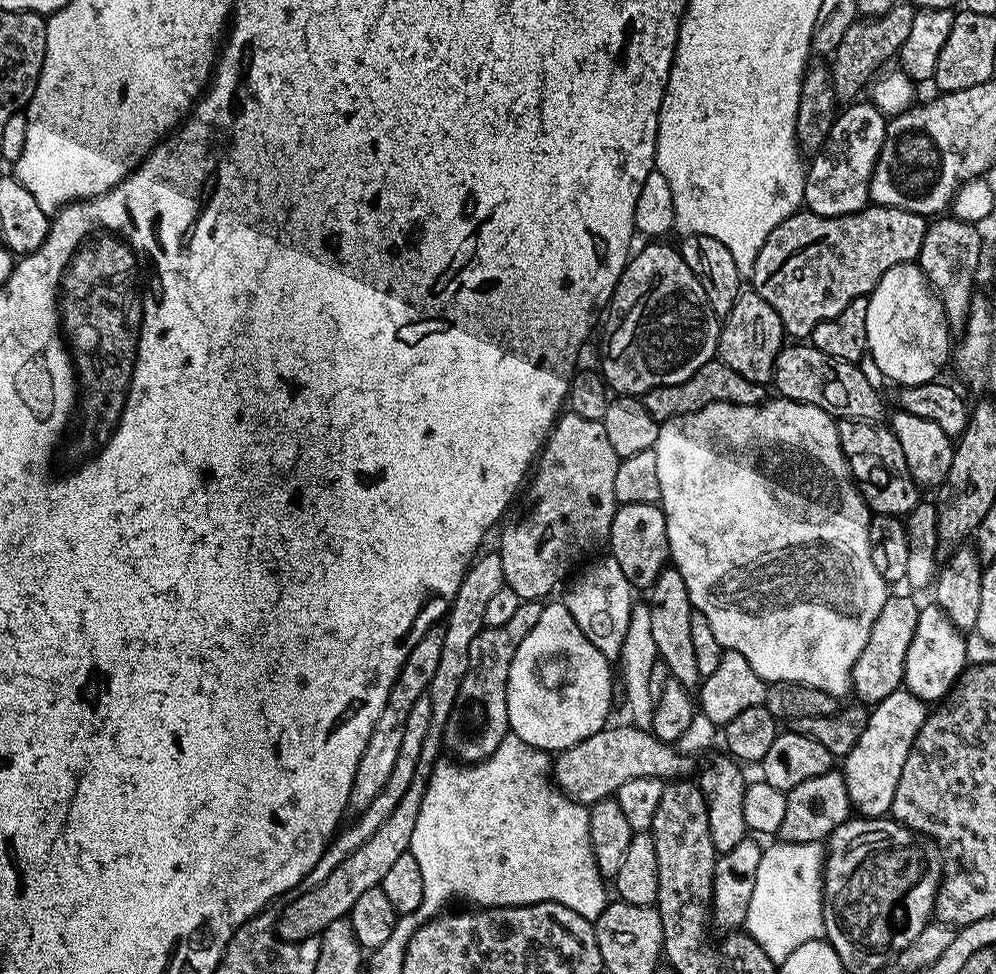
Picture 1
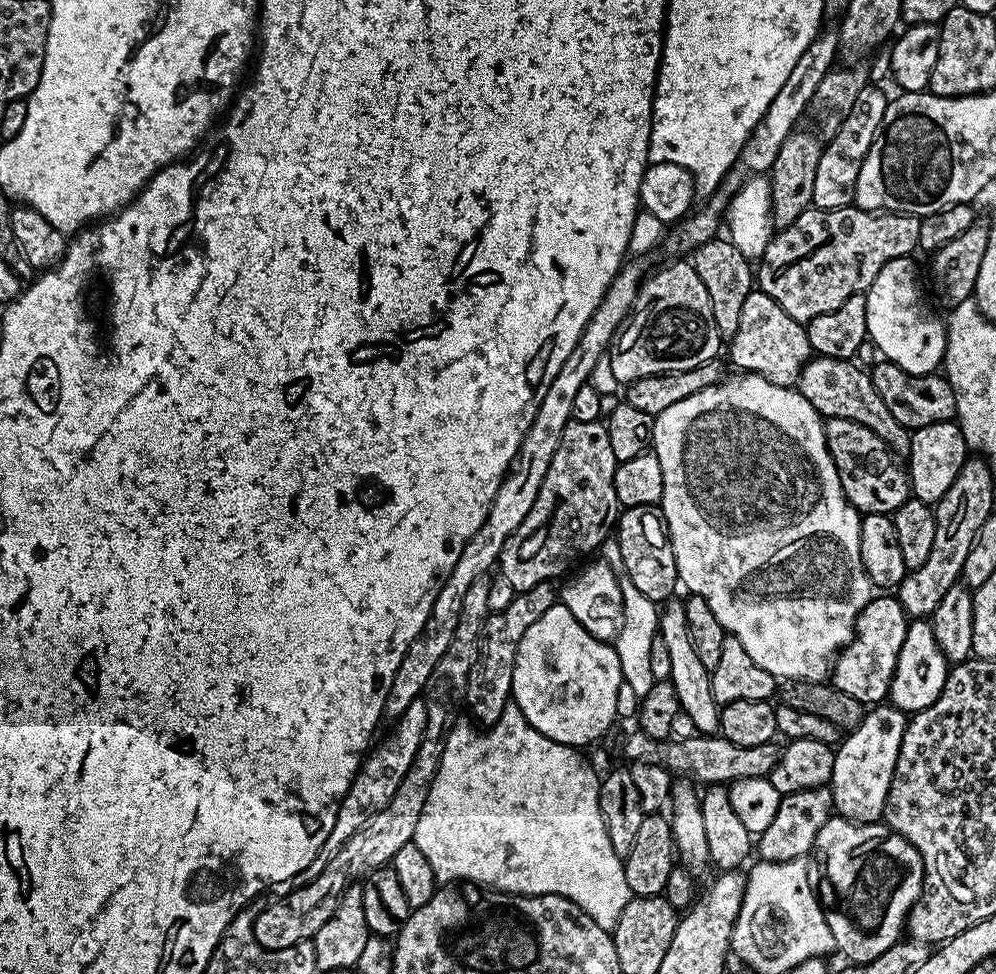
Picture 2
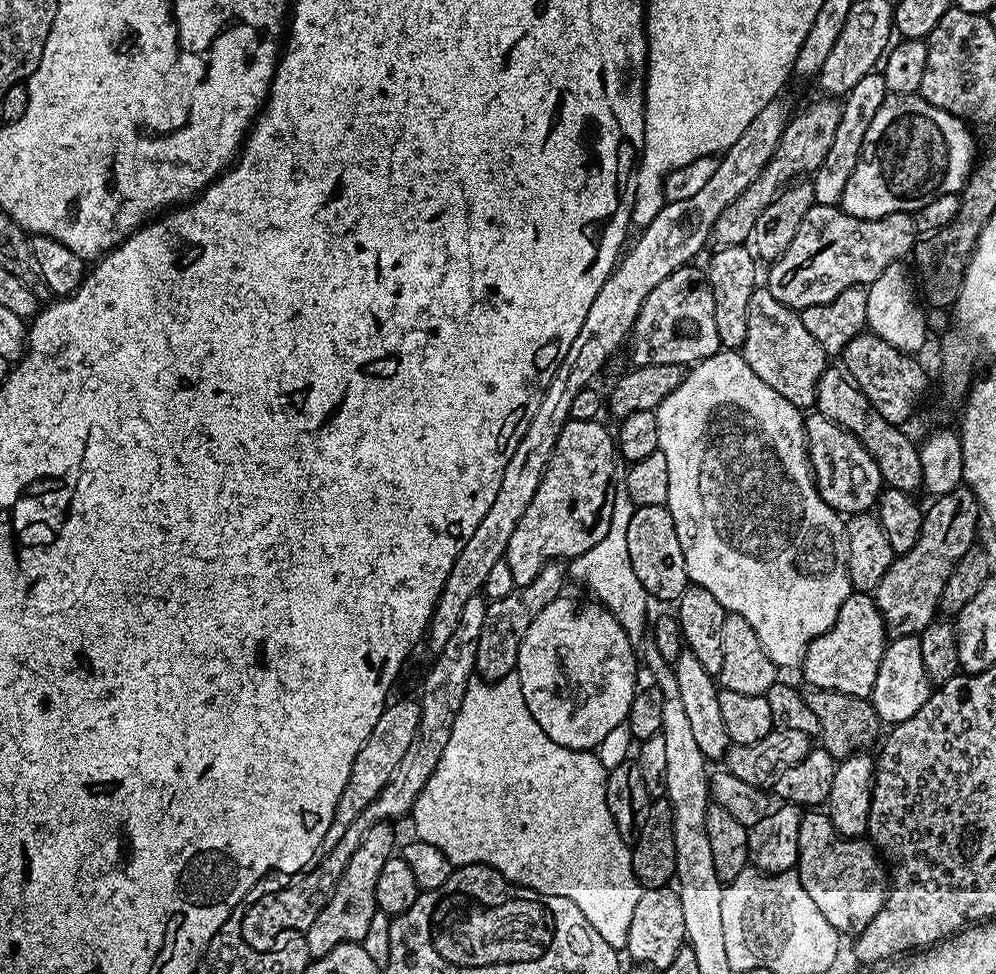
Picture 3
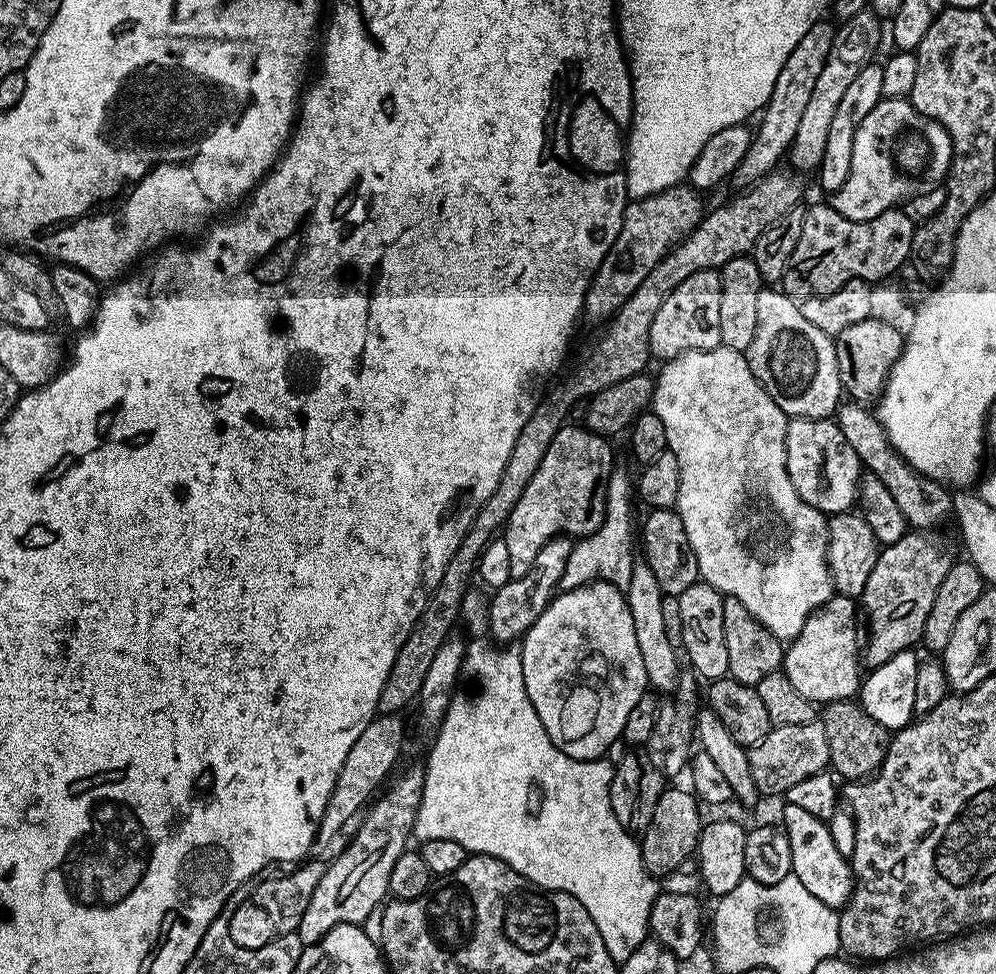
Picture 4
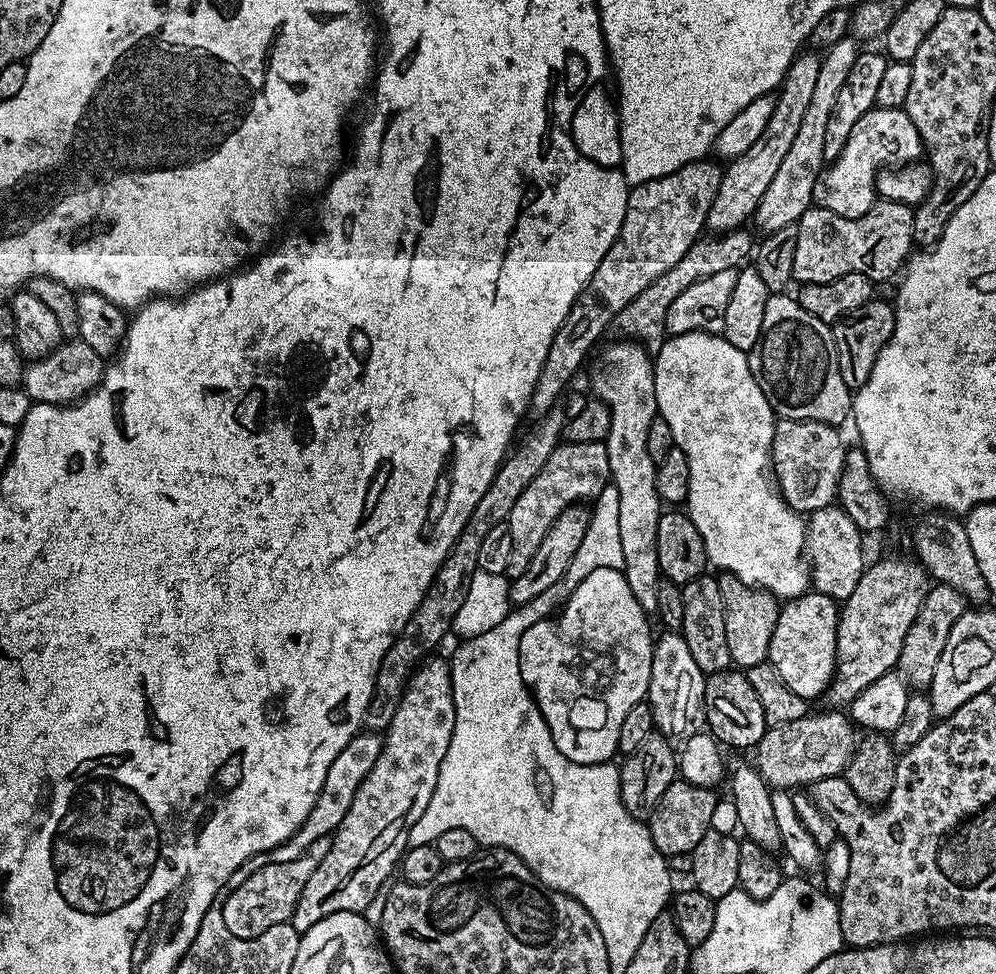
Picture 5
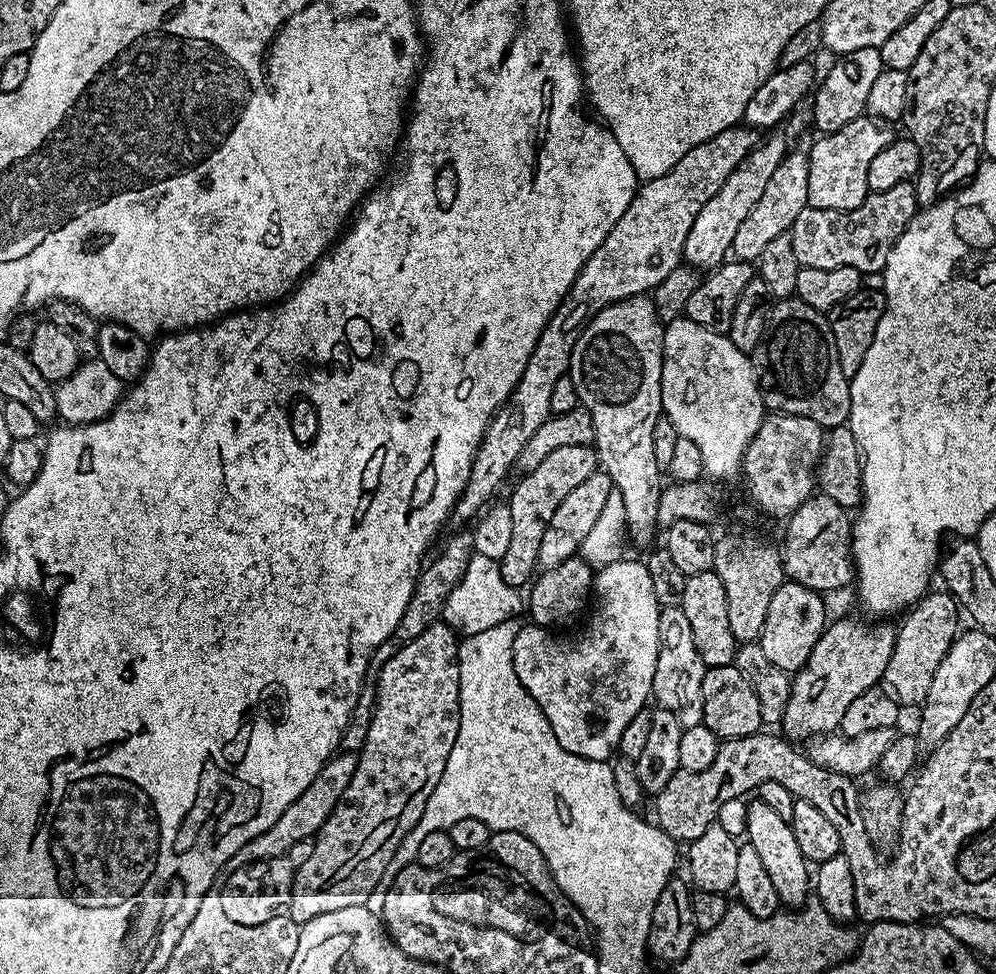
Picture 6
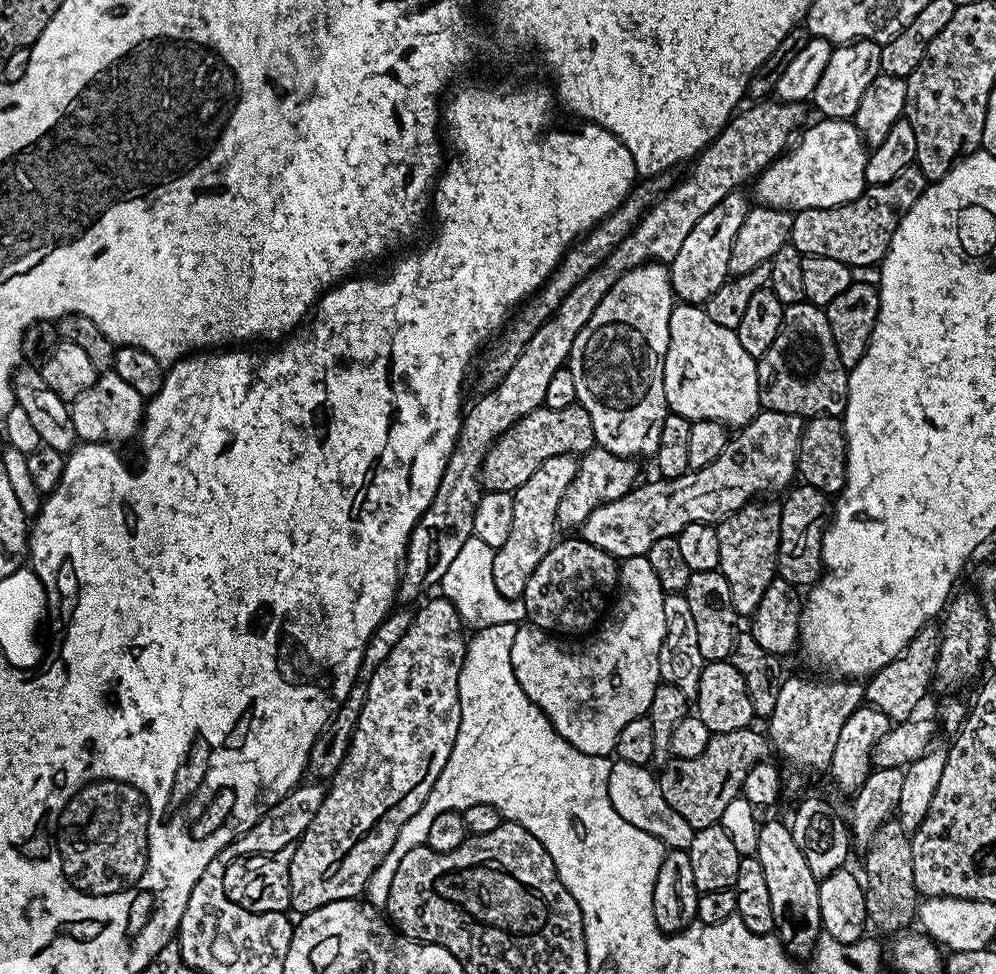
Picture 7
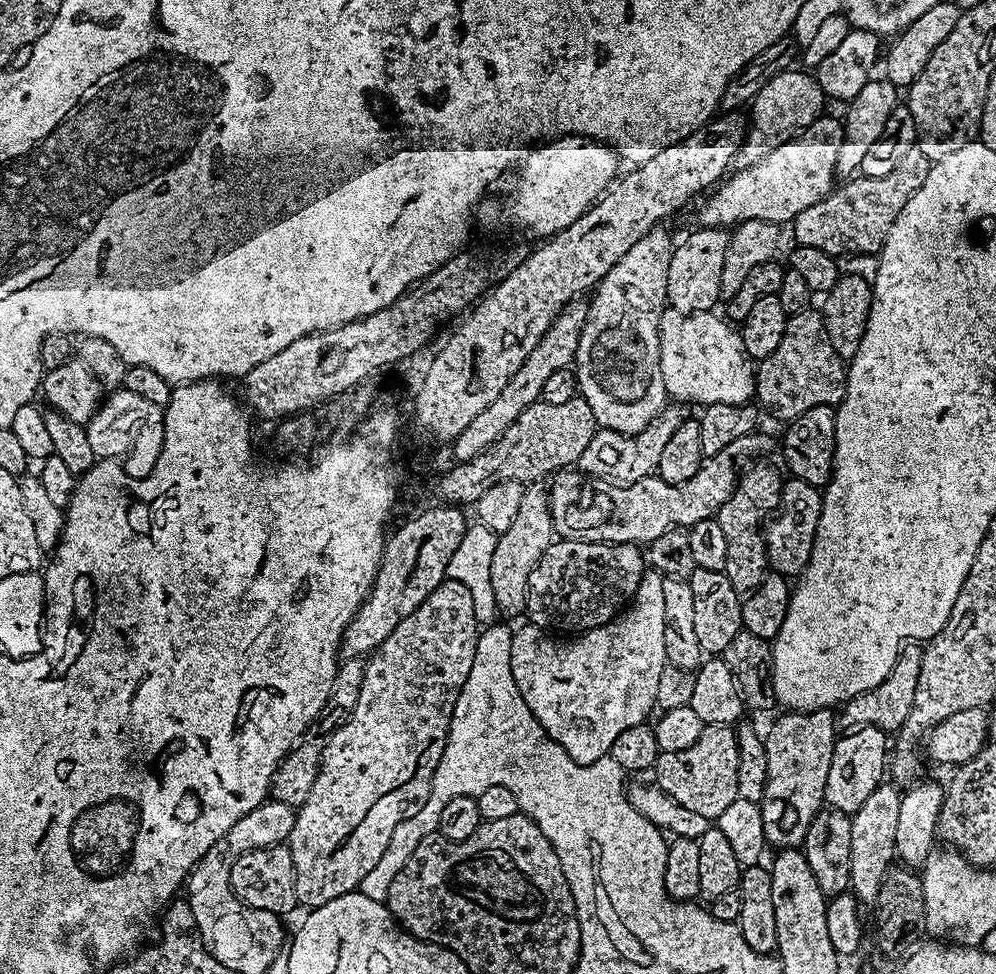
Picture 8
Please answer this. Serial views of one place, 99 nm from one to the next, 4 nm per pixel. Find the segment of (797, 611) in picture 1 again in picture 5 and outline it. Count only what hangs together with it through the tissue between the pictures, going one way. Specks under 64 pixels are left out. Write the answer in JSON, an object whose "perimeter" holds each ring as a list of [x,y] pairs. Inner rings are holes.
{"perimeter":[[[687,332],[677,336],[668,336],[664,344],[654,354],[652,365],[654,374],[654,398],[656,399],[656,411],[659,419],[670,426],[672,443],[675,447],[686,454],[686,462],[690,462],[690,490],[686,501],[688,517],[698,526],[698,534],[702,534],[702,542],[706,546],[706,558],[709,565],[720,572],[734,574],[748,588],[763,588],[765,592],[772,593],[781,601],[787,602],[809,591],[810,573],[808,561],[804,559],[804,525],[805,517],[795,512],[791,506],[782,498],[779,488],[776,486],[772,475],[772,443],[774,442],[774,430],[778,419],[773,412],[766,394],[762,394],[762,386],[754,382],[754,374],[748,365],[748,353],[738,350],[738,346],[730,346],[730,342],[724,340],[723,335],[715,332]]]}

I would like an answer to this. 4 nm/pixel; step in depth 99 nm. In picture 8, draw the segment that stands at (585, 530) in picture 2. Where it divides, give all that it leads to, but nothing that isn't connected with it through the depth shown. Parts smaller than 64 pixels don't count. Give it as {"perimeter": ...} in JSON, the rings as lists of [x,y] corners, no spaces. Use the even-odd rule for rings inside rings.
{"perimeter":[[[537,482],[525,487],[518,515],[510,522],[510,530],[499,533],[494,546],[494,558],[490,558],[490,586],[494,589],[494,602],[501,617],[516,616],[528,607],[528,587],[534,566],[554,543],[552,511],[548,501],[548,488]]]}

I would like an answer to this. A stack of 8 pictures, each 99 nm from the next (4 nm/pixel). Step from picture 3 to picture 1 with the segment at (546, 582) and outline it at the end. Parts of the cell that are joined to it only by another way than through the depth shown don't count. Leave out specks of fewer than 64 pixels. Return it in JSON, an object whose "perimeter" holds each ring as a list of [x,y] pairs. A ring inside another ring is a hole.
{"perimeter":[[[526,600],[514,610],[514,618],[506,622],[506,626],[485,627],[470,642],[468,651],[468,669],[460,683],[460,693],[444,724],[443,747],[453,752],[457,761],[465,764],[477,764],[485,760],[509,735],[508,727],[508,675],[510,662],[514,662],[514,654],[518,646],[522,646],[522,638],[534,630],[538,618],[542,614],[544,604],[538,600]]]}

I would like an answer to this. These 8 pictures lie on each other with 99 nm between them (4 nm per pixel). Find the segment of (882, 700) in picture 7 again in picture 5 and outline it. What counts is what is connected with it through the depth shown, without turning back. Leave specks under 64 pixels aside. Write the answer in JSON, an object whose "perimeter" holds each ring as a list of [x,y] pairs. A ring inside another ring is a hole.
{"perimeter":[[[933,583],[922,602],[922,610],[918,610],[918,618],[914,618],[914,626],[906,633],[906,642],[902,642],[902,654],[898,658],[896,668],[898,675],[912,690],[927,690],[932,686],[934,666],[938,666],[938,658],[942,650],[946,650],[946,638],[950,638],[950,630],[954,622],[966,611],[964,596],[954,586]]]}

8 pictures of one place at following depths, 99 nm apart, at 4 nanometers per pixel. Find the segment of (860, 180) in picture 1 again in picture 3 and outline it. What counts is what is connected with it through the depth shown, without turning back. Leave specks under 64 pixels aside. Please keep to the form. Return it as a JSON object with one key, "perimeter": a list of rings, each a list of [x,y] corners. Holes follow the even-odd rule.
{"perimeter":[[[872,71],[848,91],[843,97],[840,109],[842,122],[838,122],[838,131],[834,133],[834,142],[830,146],[826,158],[822,158],[822,166],[811,177],[814,186],[814,198],[818,204],[839,205],[842,194],[846,190],[846,182],[850,182],[850,174],[854,174],[854,166],[858,166],[858,158],[862,150],[862,142],[866,138],[866,130],[870,130],[870,122],[874,122],[874,114],[878,114],[878,106],[882,106],[885,96],[889,95],[883,75]]]}

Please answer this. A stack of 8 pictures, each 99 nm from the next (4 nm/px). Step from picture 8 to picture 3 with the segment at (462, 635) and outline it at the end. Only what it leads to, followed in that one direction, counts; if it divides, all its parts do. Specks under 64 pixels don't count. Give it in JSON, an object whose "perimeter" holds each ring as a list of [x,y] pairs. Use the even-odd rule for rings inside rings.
{"perimeter":[[[387,823],[376,824],[369,832],[365,832],[358,850],[354,850],[346,870],[340,875],[332,896],[320,910],[318,918],[314,918],[314,926],[310,926],[303,933],[302,938],[308,947],[309,957],[319,958],[330,954],[334,946],[354,944],[366,938],[366,930],[369,929],[370,920],[377,910],[374,882],[378,882],[378,873],[394,854],[392,832],[388,828],[391,827]]]}

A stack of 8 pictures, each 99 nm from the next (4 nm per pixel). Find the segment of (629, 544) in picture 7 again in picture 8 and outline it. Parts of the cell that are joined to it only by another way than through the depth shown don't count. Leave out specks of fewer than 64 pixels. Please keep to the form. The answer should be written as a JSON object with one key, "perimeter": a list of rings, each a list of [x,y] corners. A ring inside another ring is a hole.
{"perimeter":[[[751,432],[746,438],[730,442],[726,450],[718,450],[718,454],[707,457],[698,474],[686,482],[671,484],[653,474],[633,484],[600,486],[589,498],[588,505],[584,505],[585,477],[576,470],[561,470],[551,477],[548,488],[553,529],[569,540],[647,546],[666,530],[689,529],[694,522],[713,519],[726,498],[736,491],[736,482],[745,465],[771,450],[772,444],[762,432]]]}

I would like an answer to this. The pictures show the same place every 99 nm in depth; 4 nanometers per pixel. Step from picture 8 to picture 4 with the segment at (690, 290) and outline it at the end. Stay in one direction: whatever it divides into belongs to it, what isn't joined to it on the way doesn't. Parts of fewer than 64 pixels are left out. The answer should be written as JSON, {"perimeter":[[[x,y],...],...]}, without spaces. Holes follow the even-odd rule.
{"perimeter":[[[821,18],[817,24],[810,26],[810,30],[806,30],[802,42],[798,42],[798,46],[794,46],[793,52],[790,53],[790,58],[786,58],[786,66],[782,66],[778,82],[774,82],[774,94],[770,94],[768,103],[762,109],[760,125],[755,125],[750,150],[746,150],[746,158],[742,158],[742,162],[736,167],[734,180],[737,180],[740,186],[751,185],[761,176],[775,171],[779,165],[776,163],[789,153],[794,134],[798,134],[802,113],[810,103],[810,93],[814,91],[822,66],[826,66],[830,46],[834,46],[836,30],[837,25],[831,19]]]}

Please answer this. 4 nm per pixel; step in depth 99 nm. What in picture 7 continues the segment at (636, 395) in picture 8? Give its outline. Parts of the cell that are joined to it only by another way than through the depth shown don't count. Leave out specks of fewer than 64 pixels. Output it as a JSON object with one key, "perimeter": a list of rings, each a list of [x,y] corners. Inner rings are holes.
{"perimeter":[[[663,263],[643,264],[630,270],[606,290],[606,298],[598,302],[598,310],[590,314],[590,322],[582,326],[570,350],[566,366],[574,374],[577,401],[594,422],[594,438],[599,447],[629,458],[655,457],[662,422],[670,415],[664,389],[664,359],[670,342],[670,314],[674,307],[671,271]]]}

